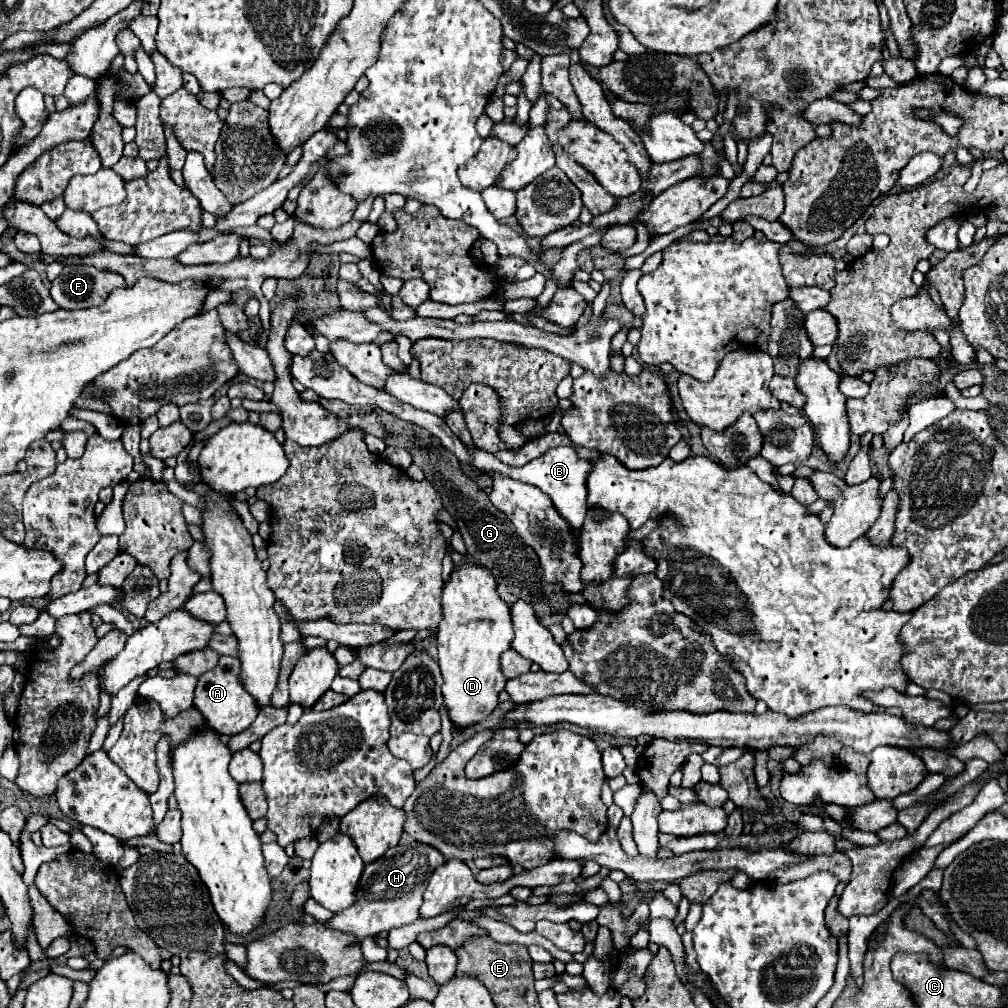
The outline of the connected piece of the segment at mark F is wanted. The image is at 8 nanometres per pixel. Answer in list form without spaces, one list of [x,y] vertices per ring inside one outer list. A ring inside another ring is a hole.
[[[67,264],[51,282],[51,298],[65,310],[101,306],[115,288],[125,288],[125,278],[117,272],[89,264]]]

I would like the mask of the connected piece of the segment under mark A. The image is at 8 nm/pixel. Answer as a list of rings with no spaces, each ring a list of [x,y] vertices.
[[[221,656],[217,666],[203,676],[199,676],[197,688],[195,688],[195,708],[209,720],[209,724],[219,732],[219,734],[239,734],[243,732],[259,714],[259,704],[257,700],[245,690],[243,682],[239,680],[241,674],[241,662],[239,658],[231,656]]]

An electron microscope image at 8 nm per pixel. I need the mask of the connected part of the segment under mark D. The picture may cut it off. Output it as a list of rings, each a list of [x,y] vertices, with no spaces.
[[[465,554],[461,564],[453,566],[441,594],[443,620],[437,632],[439,668],[443,674],[443,702],[457,726],[469,726],[485,720],[497,706],[497,696],[505,686],[499,668],[499,656],[511,646],[509,606],[497,594],[493,572]]]

